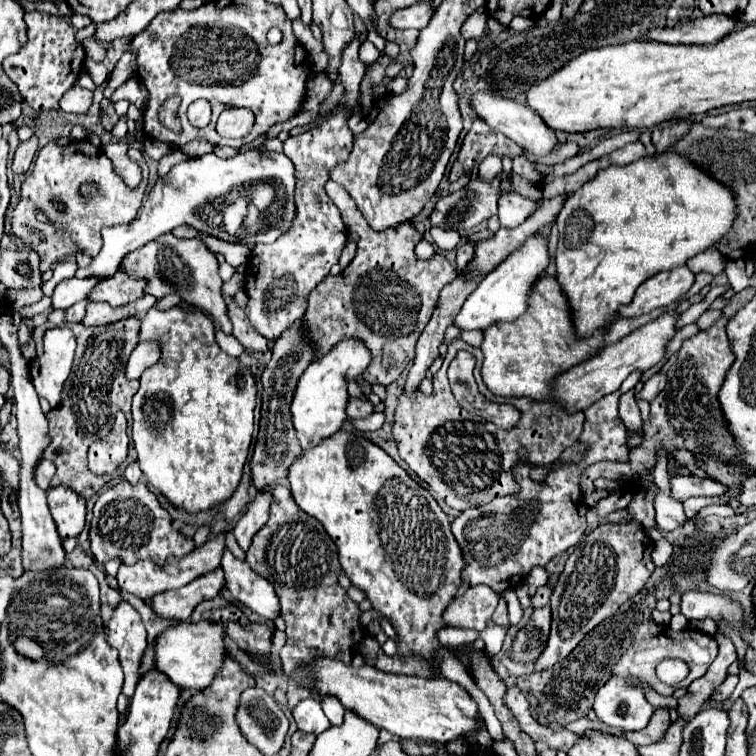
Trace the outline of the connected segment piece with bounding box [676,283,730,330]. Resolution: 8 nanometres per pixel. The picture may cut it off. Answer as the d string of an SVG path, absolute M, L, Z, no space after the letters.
M730 284L725 286L716 287L715 292L709 292L705 299L701 302L694 303L685 312L683 312L676 323L676 330L680 330L687 324L695 322L704 311L706 311L712 302L723 295L730 288Z

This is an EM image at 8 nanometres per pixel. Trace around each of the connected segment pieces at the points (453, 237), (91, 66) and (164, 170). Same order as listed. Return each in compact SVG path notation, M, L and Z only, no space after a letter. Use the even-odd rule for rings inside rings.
M434 226L430 229L430 234L434 244L443 250L455 249L461 241L460 234L455 230L445 230Z
M86 59L86 69L88 69L90 77L94 79L96 87L102 85L102 83L108 79L108 69L106 69L104 63L96 63L96 61L92 61L92 59Z
M180 149L173 150L172 152L166 154L158 162L158 174L160 177L165 177L170 169L178 163L190 159L191 156L182 152Z

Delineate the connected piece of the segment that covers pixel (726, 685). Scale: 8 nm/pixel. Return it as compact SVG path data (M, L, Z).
M728 675L728 679L726 679L726 681L720 685L720 689L712 695L712 699L716 699L716 701L724 701L724 699L734 691L736 683L738 683L738 677L736 677L736 675Z

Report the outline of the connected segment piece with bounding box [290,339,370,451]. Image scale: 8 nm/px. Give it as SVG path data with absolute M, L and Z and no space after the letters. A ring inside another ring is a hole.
M342 341L336 345L328 355L322 359L316 359L308 365L308 369L298 379L298 385L294 389L294 401L290 405L296 437L300 441L300 447L312 449L322 439L334 435L344 419L346 419L346 403L348 403L348 391L346 391L346 379L358 379L366 365L370 363L370 351L362 345L362 341Z

